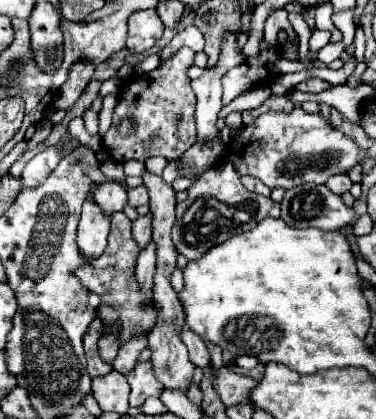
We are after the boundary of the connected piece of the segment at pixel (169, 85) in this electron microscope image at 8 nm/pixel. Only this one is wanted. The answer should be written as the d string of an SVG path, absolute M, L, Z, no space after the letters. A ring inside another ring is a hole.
M180 48L174 58L166 60L160 68L130 78L120 90L120 102L114 108L112 128L102 138L104 148L116 162L128 160L146 160L150 156L162 154L168 160L180 158L190 146L194 146L196 138L196 124L194 124L194 108L196 96L190 88L188 68L194 64L194 52L190 48ZM130 118L134 128L128 134L118 132L118 124Z

